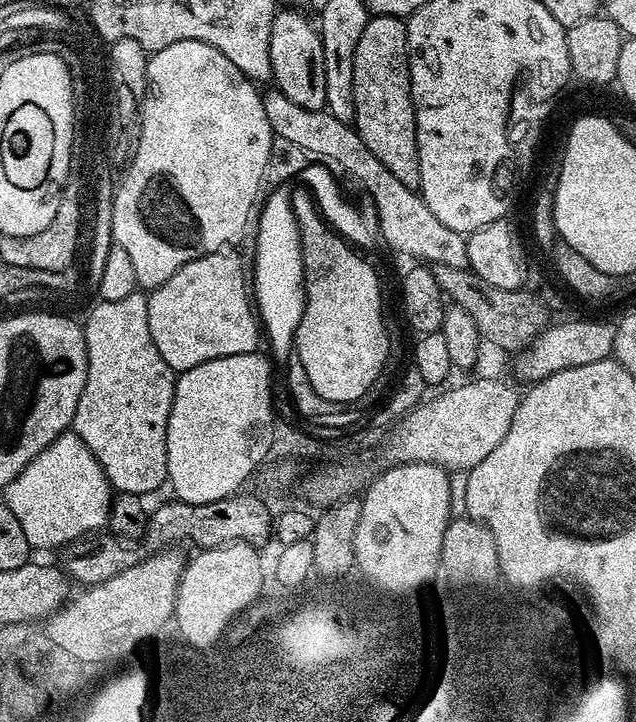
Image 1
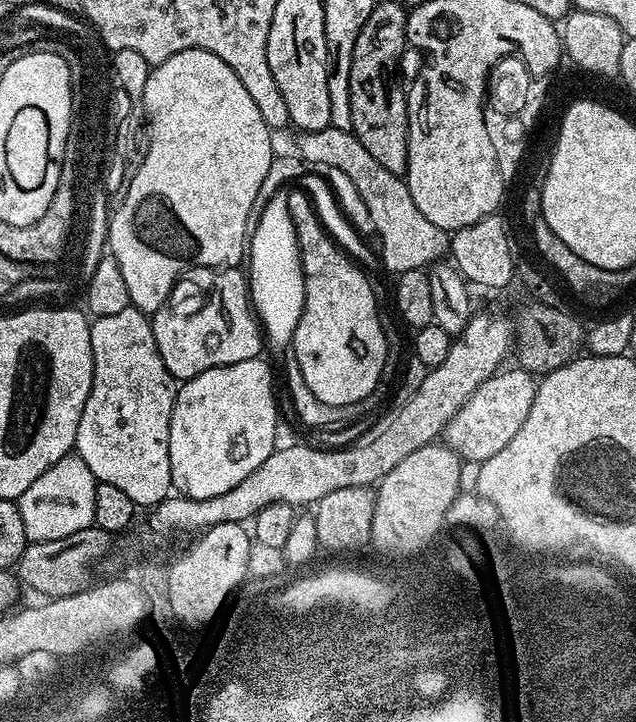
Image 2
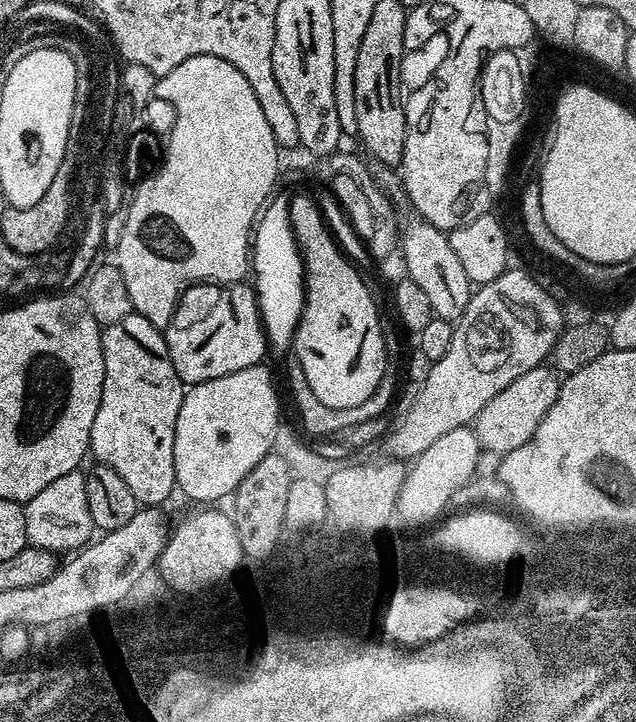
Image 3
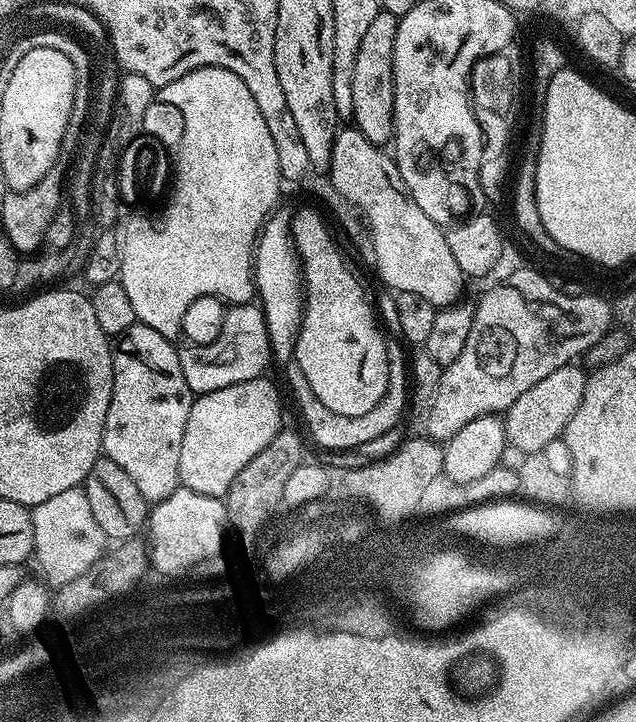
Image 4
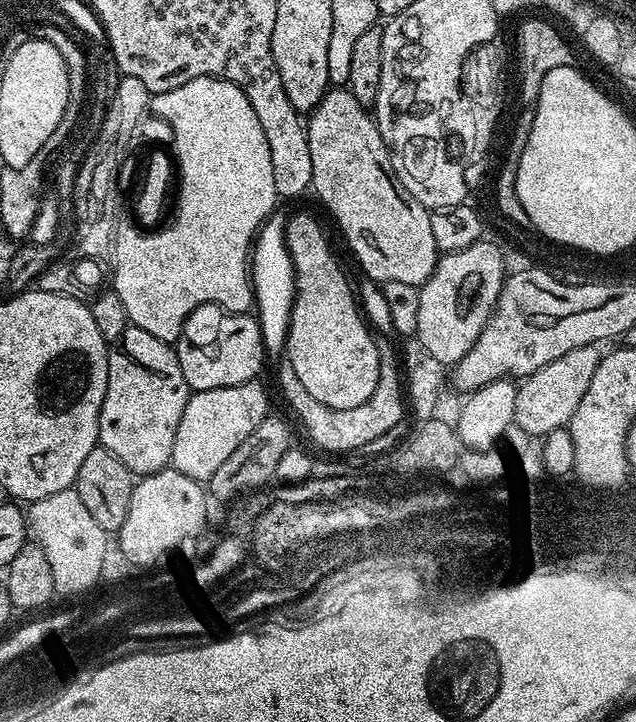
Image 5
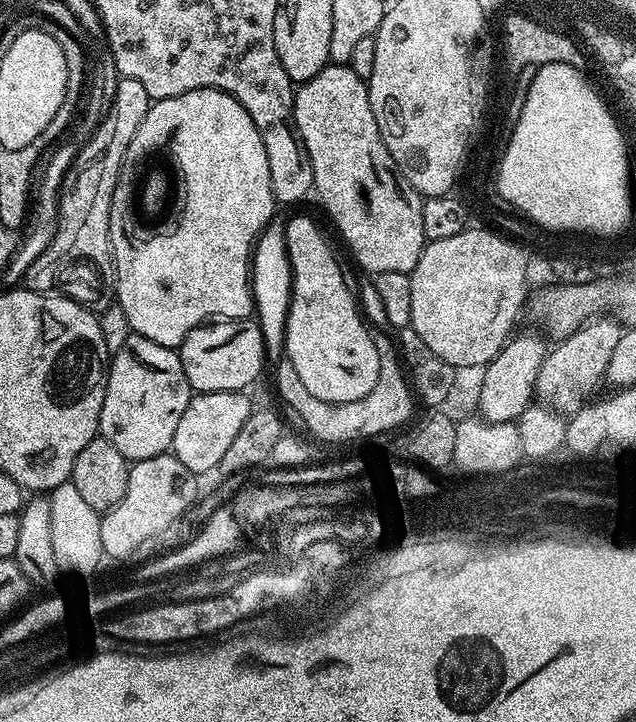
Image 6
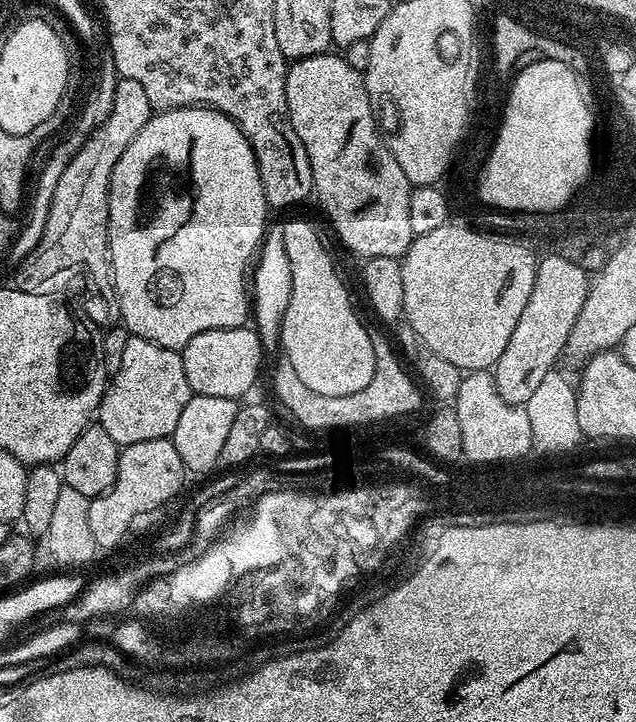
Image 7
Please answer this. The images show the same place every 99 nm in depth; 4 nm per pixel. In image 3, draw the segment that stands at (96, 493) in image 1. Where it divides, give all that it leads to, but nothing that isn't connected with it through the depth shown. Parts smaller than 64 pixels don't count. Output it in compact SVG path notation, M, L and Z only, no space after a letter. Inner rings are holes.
M77 470L70 474L62 474L50 486L46 486L36 497L24 504L26 518L26 534L28 543L34 548L46 548L59 552L62 548L79 550L89 543L94 532L90 506L86 498L86 476Z

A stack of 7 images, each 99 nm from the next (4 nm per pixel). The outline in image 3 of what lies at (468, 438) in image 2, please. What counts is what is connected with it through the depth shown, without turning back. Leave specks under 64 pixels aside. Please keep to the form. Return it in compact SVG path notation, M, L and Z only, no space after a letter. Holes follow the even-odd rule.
M551 367L532 368L522 374L506 390L502 390L492 399L474 421L474 431L479 437L479 444L485 453L512 452L529 443L536 435L536 428L542 418L556 401L562 380Z

